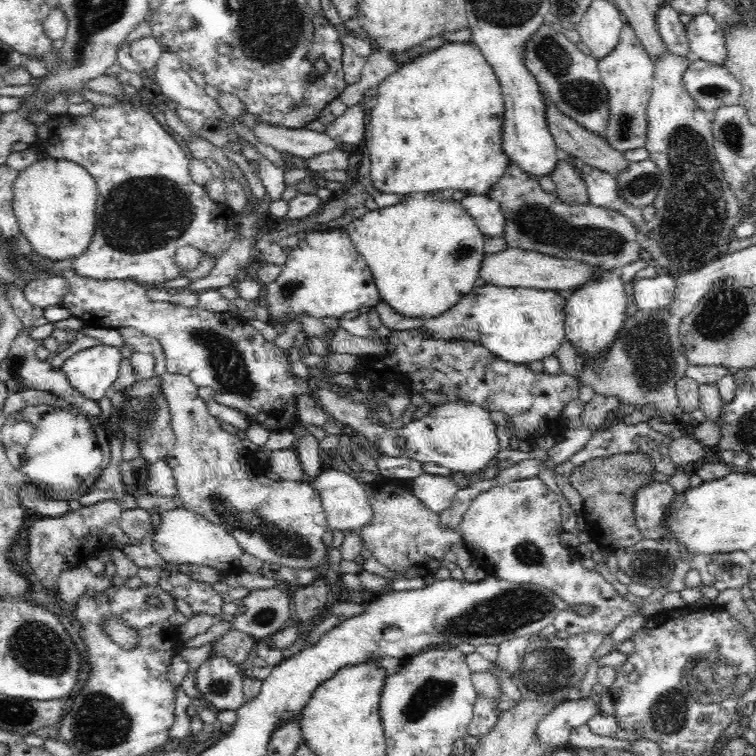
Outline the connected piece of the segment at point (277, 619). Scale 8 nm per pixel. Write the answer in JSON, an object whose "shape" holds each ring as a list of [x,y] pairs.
{"shape":[[[276,587],[269,590],[250,591],[248,596],[242,598],[245,609],[242,613],[237,612],[235,614],[230,628],[236,627],[245,635],[252,636],[252,638],[258,640],[288,627],[294,618],[292,596],[293,590],[291,588],[287,592],[282,592]]]}

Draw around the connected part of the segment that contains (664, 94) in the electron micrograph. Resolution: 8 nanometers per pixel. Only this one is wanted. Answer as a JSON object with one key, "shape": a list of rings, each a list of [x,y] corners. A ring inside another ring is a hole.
{"shape":[[[666,50],[666,54],[660,54],[658,62],[655,62],[653,90],[647,105],[647,141],[643,146],[647,150],[648,159],[659,166],[661,187],[653,202],[656,212],[647,227],[670,260],[670,274],[673,277],[682,272],[698,270],[726,254],[735,227],[738,226],[735,218],[740,210],[738,199],[723,175],[721,164],[715,158],[715,140],[711,127],[713,112],[701,111],[684,88],[683,72],[690,64],[688,56],[672,54],[669,50]]]}

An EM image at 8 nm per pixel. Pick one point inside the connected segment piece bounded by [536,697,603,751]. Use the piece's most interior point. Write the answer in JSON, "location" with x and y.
{"location":[553,732]}

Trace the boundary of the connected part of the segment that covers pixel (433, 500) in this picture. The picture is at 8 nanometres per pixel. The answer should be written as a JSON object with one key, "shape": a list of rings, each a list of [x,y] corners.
{"shape":[[[424,472],[413,480],[411,488],[416,497],[424,503],[424,507],[438,515],[451,506],[455,494],[459,492],[452,478],[432,476]]]}

